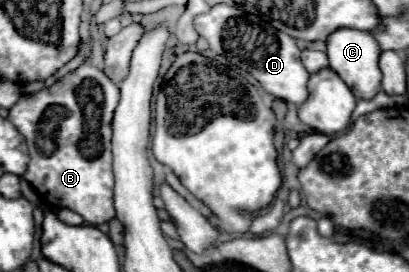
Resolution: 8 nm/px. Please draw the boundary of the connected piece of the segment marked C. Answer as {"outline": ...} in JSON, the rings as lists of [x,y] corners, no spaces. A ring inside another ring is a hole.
{"outline":[[[340,28],[334,34],[330,34],[328,42],[328,60],[330,68],[348,84],[352,94],[360,100],[370,100],[378,94],[380,90],[380,68],[378,68],[378,56],[380,56],[380,46],[376,38],[370,32],[362,30],[352,30],[352,28]]]}

